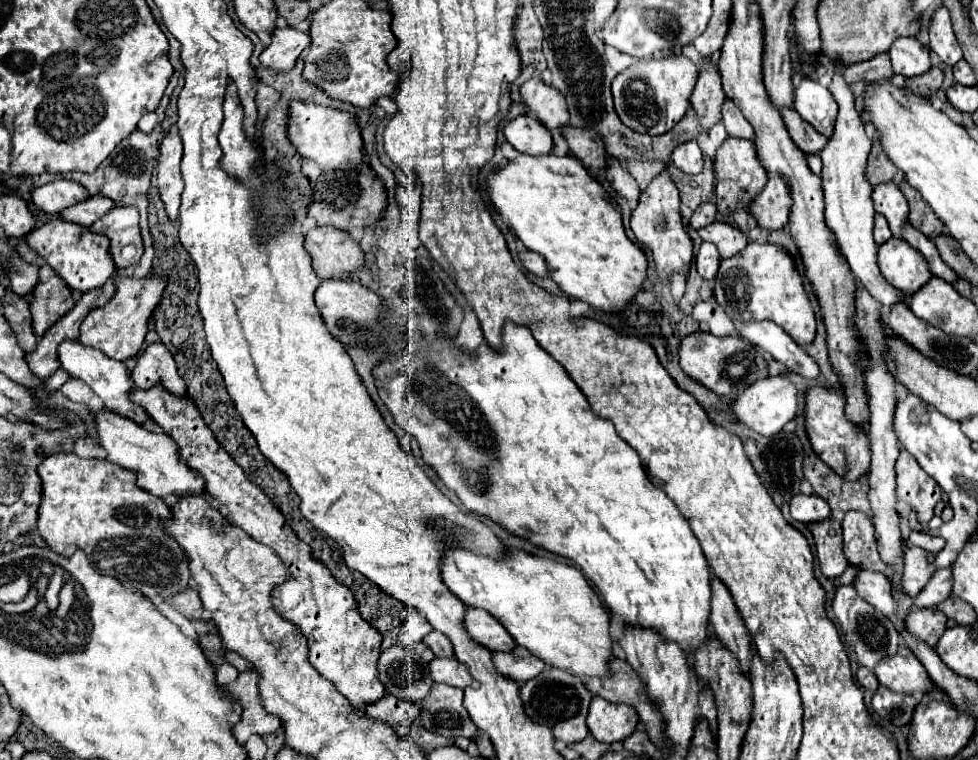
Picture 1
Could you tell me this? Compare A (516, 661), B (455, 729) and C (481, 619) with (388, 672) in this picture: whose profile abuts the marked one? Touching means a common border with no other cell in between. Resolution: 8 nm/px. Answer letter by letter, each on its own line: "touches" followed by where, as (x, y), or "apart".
A: apart
B: touches (427, 694)
C: apart

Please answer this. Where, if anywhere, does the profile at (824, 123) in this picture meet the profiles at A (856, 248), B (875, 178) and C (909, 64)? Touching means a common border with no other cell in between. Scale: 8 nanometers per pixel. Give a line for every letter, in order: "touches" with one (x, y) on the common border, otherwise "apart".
A: touches (837, 110)
B: apart
C: apart

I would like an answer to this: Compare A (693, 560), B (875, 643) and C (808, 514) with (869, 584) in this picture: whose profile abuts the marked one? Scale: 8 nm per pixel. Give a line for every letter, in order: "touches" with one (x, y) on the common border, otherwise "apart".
A: apart
B: touches (871, 604)
C: apart

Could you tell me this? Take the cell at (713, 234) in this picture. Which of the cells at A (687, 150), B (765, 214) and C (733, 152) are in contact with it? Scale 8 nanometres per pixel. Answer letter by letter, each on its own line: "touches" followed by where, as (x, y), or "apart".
A: apart
B: apart
C: touches (727, 223)

